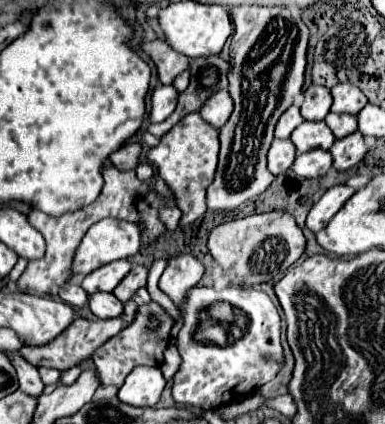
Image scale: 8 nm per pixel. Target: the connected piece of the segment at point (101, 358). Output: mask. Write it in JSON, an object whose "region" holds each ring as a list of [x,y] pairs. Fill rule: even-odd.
{"region":[[[150,301],[148,304],[140,305],[134,321],[112,339],[102,343],[94,353],[92,353],[92,363],[100,381],[100,387],[120,387],[126,379],[126,375],[138,367],[138,365],[160,365],[162,363],[162,353],[167,349],[171,340],[171,329],[175,321],[157,303]],[[151,318],[158,319],[159,326],[155,331],[149,330],[148,326]]]}

